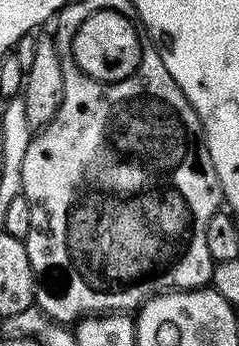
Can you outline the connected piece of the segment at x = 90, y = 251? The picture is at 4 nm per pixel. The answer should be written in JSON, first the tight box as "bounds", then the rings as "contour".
{"bounds":[21,43,223,323],"contour":[[[149,43],[146,49],[142,48],[139,53],[139,60],[133,66],[133,74],[123,79],[122,81],[110,80],[106,83],[104,80],[95,82],[87,79],[87,75],[83,75],[83,71],[77,65],[76,60],[72,56],[62,56],[61,63],[63,67],[63,103],[59,107],[59,111],[55,115],[55,119],[51,119],[51,123],[46,125],[44,129],[40,130],[36,135],[30,136],[29,146],[27,147],[27,155],[23,155],[23,171],[21,172],[21,192],[25,195],[27,203],[30,204],[30,231],[24,239],[27,247],[27,259],[31,259],[31,267],[33,268],[33,275],[37,279],[37,286],[35,287],[35,295],[33,300],[36,305],[41,308],[43,312],[62,323],[76,323],[82,317],[91,317],[103,313],[129,313],[136,311],[149,301],[155,293],[167,293],[170,289],[199,289],[210,284],[213,277],[213,268],[215,262],[211,251],[207,251],[207,223],[219,212],[223,205],[223,198],[221,196],[221,184],[215,175],[215,163],[211,163],[211,155],[205,146],[205,134],[201,132],[201,120],[199,115],[189,105],[189,100],[183,95],[183,91],[175,83],[175,79],[171,79],[171,71],[167,71],[167,67],[163,63],[158,46]]]}

